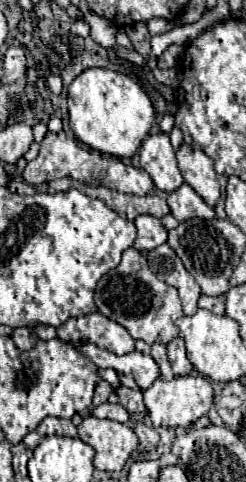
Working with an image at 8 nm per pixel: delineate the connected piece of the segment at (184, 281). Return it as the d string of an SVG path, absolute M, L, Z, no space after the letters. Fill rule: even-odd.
M162 244L154 250L148 252L148 266L150 270L168 286L174 286L180 294L182 308L186 316L192 316L198 310L198 298L200 298L200 286L196 280L186 272L184 264L176 256L176 252L168 246Z

